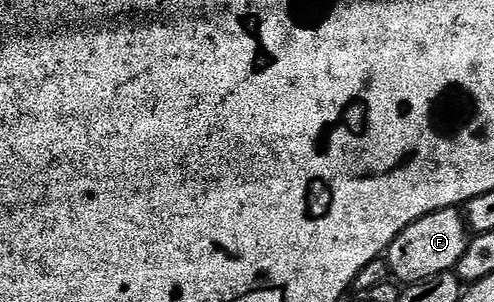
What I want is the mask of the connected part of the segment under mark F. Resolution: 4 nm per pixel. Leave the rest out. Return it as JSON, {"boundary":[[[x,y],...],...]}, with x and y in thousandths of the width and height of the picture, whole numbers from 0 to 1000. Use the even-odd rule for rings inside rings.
{"boundary":[[[927,689],[883,695],[820,755],[789,805],[777,838],[777,858],[789,881],[789,911],[816,944],[840,940],[846,927],[874,921],[883,907],[921,897],[939,854],[955,781],[947,765],[941,712]]]}

